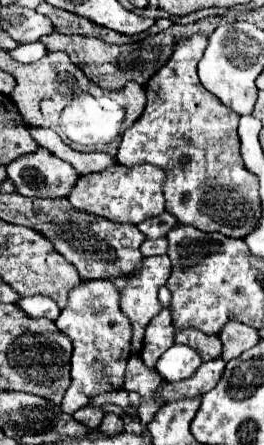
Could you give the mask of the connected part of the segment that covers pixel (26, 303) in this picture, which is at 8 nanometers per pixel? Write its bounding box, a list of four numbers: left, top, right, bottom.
[17,295,59,319]

